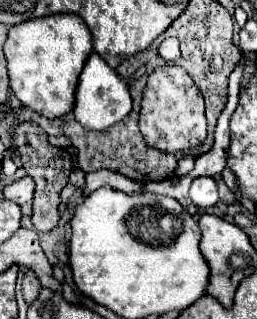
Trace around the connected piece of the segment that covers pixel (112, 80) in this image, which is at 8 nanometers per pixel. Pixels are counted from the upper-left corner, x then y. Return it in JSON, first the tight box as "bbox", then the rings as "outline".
{"bbox":[74,53,132,131],"outline":[[[92,53],[92,57],[84,65],[84,73],[80,75],[80,85],[76,89],[76,105],[74,105],[74,117],[84,129],[104,131],[122,121],[132,109],[132,99],[128,93],[128,85],[124,85],[124,79],[114,73],[112,67],[106,65],[106,61]]]}

